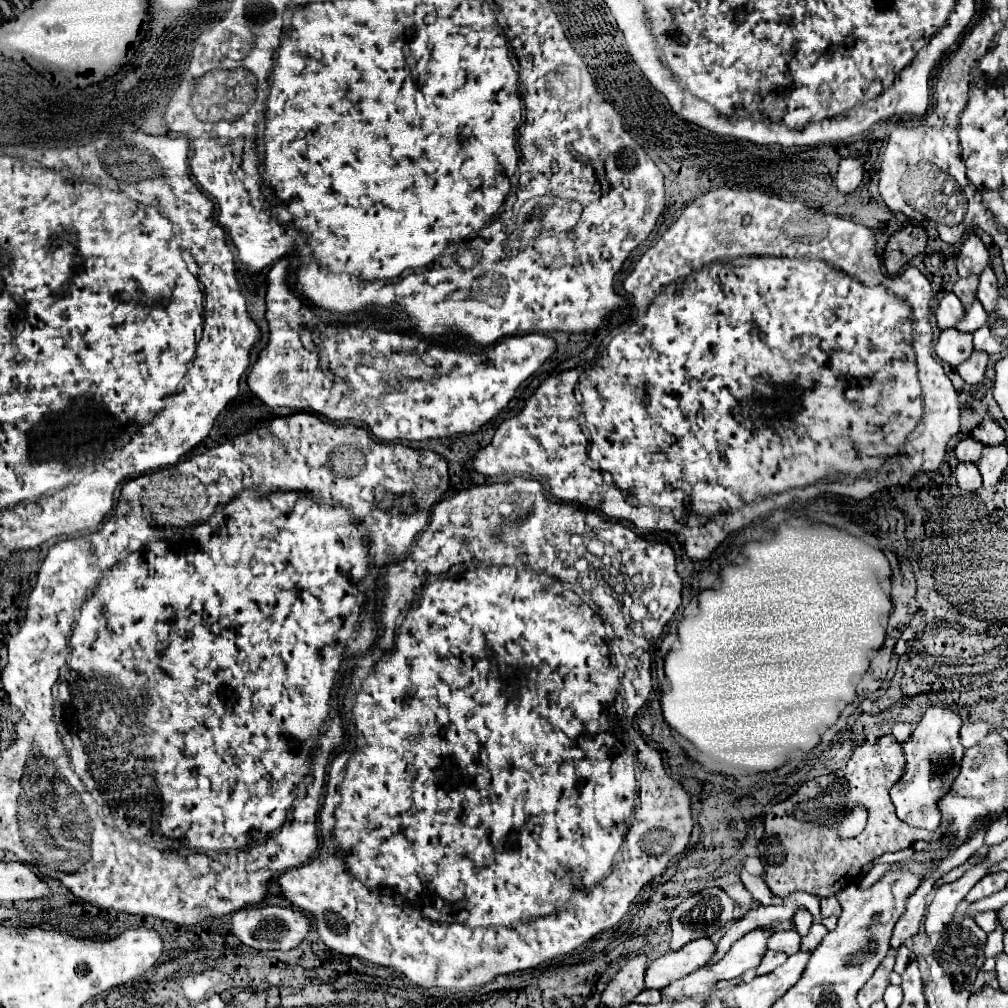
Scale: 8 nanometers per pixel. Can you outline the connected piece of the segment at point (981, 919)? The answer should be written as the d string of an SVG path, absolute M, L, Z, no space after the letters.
M992 910L976 914L976 916L974 916L974 920L978 922L978 926L980 926L986 934L990 934L990 932L996 928L996 912L992 912Z

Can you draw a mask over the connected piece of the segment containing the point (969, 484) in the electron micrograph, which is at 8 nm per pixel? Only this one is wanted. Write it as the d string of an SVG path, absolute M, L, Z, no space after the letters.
M958 462L956 466L956 480L962 490L978 490L982 486L982 476L974 462Z

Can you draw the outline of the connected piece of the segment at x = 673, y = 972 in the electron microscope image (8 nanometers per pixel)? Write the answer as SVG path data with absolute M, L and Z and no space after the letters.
M698 938L676 952L666 952L646 968L644 990L654 990L654 988L664 990L672 982L704 966L714 952L716 952L716 946L712 944L710 938Z

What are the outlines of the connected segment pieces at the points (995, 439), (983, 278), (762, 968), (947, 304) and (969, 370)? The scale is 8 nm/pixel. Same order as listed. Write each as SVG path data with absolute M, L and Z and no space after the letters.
M986 414L982 424L978 424L972 430L972 436L976 440L980 440L982 444L1002 444L1004 442L1004 428L990 414Z
M988 264L984 268L984 272L980 274L980 284L978 284L978 292L976 292L978 300L982 302L986 312L996 310L996 296L998 296L998 284L996 284L996 276L992 272L992 266Z
M768 950L766 954L764 954L764 958L762 958L762 962L760 962L760 966L756 968L756 974L768 974L768 972L772 972L774 968L778 968L780 964L784 964L786 962L786 954L784 952L774 952L774 950Z
M954 292L944 294L944 298L940 300L938 310L936 310L938 328L944 330L944 328L950 328L950 326L956 326L956 320L960 318L960 314L964 314L964 306L962 306L962 302L956 298L956 294L954 294Z
M974 350L968 360L958 364L956 372L962 376L964 382L968 382L968 384L980 384L984 380L986 362L988 362L988 354L980 352L980 350Z

